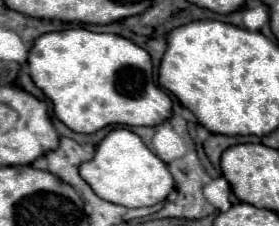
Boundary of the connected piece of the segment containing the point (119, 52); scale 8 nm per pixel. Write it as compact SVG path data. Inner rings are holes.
M69 28L61 32L49 32L35 40L29 52L29 74L33 82L53 102L55 116L65 122L71 130L91 134L109 124L121 126L157 126L171 116L171 98L155 86L151 56L133 44L131 40L117 34L91 32L87 28Z

